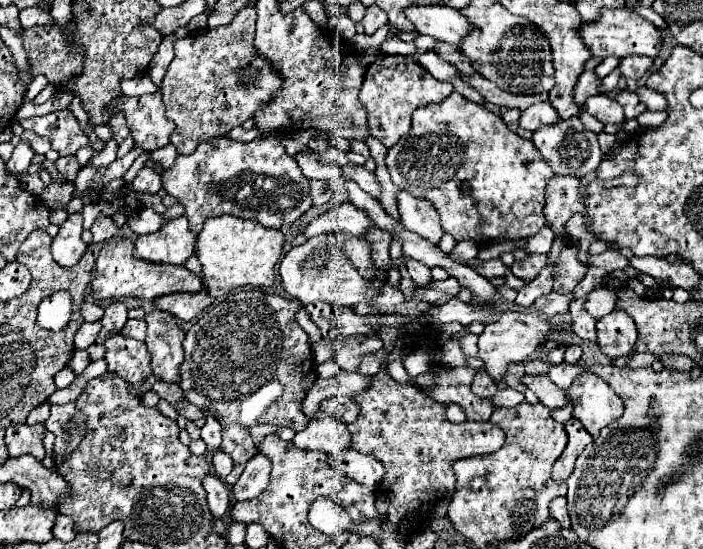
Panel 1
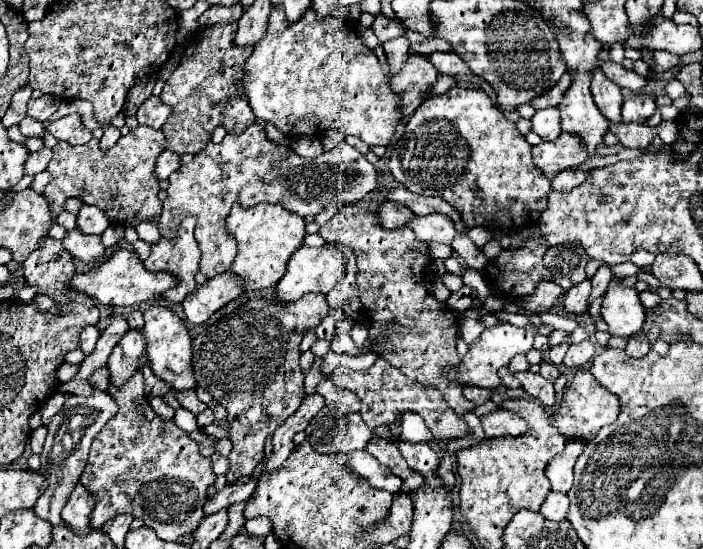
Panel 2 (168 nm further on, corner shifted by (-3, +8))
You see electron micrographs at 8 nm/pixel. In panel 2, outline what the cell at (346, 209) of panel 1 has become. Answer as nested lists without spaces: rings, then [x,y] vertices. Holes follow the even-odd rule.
[[[396,201],[384,203],[384,207],[380,207],[380,211],[378,211],[378,219],[382,219],[382,225],[386,229],[404,227],[412,217],[414,217],[414,213],[406,205],[396,203]]]

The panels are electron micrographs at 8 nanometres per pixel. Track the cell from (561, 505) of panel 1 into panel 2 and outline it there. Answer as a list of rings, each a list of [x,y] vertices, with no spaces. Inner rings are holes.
[[[548,493],[548,497],[544,499],[542,507],[540,507],[540,513],[546,517],[546,519],[552,519],[552,521],[562,521],[566,517],[566,511],[568,511],[568,505],[570,505],[570,499],[566,493]]]

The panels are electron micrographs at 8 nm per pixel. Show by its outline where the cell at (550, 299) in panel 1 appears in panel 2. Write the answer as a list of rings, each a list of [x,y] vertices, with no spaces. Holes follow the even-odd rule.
[[[586,279],[586,281],[582,281],[578,287],[572,287],[570,291],[566,291],[564,295],[562,295],[562,305],[564,305],[564,309],[568,311],[568,313],[584,313],[584,311],[588,311],[588,297],[590,297],[590,291],[592,291],[592,285],[590,285],[590,281]]]

